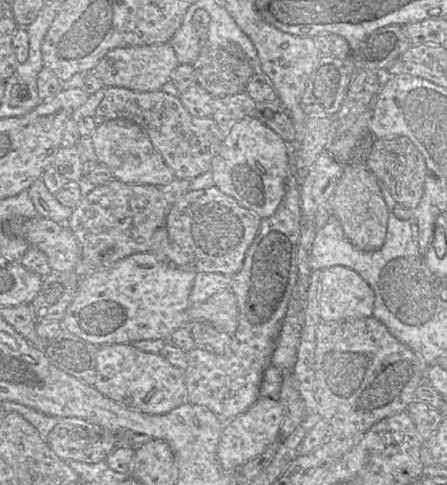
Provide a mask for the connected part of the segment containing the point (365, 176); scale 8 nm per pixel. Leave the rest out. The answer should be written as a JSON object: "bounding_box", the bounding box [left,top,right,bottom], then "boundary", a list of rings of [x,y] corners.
{"bounding_box":[330,158,389,252],"boundary":[[[364,158],[347,162],[330,198],[330,210],[337,217],[345,237],[357,249],[372,252],[379,250],[386,238],[389,212],[379,180],[368,168]]]}

